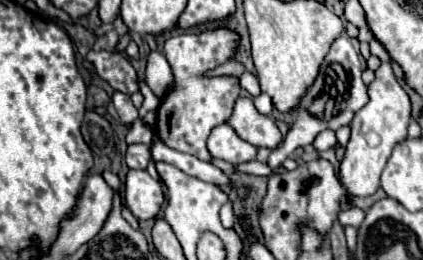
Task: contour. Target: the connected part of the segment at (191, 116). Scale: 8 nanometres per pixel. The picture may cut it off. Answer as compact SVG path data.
M223 28L205 34L181 34L165 42L165 56L175 74L175 82L157 110L157 132L165 144L173 144L175 150L189 152L201 160L211 160L205 142L211 130L231 116L231 108L241 92L241 86L237 84L237 78L205 78L205 72L231 60L235 46L237 34Z

